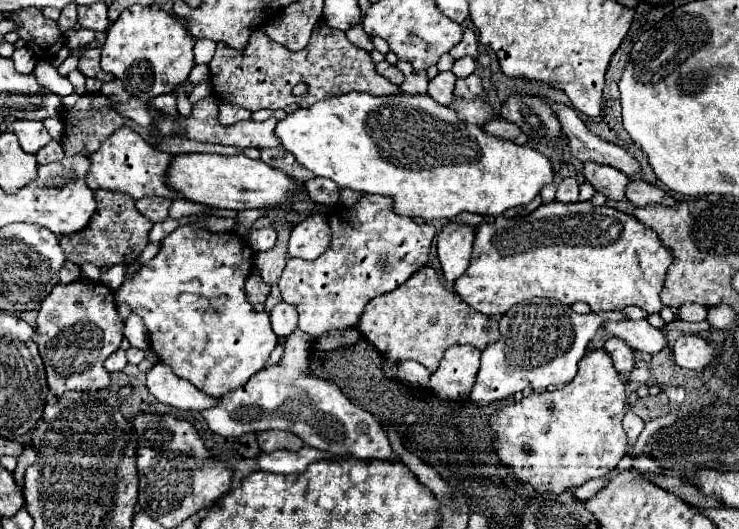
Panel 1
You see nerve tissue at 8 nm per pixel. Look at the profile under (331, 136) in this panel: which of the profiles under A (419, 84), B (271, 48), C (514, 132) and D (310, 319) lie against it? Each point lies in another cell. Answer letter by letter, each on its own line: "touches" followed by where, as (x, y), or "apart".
A: touches (413, 94)
B: touches (350, 92)
C: touches (503, 139)
D: touches (392, 203)

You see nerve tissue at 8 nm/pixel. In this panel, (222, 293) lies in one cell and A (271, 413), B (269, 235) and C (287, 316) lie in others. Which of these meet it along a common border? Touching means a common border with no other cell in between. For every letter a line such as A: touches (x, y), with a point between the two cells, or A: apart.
A: touches (240, 386)
B: touches (249, 245)
C: touches (272, 327)

